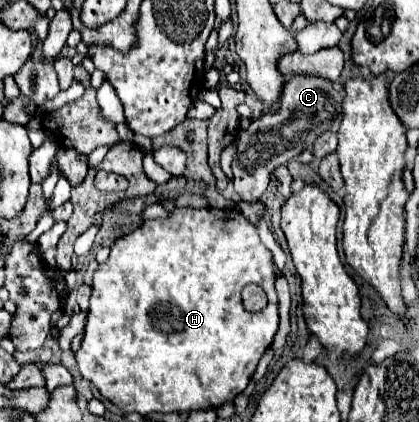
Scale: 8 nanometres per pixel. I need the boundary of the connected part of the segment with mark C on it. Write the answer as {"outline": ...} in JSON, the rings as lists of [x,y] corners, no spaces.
{"outline":[[[292,75],[286,79],[284,83],[284,97],[280,99],[278,111],[276,113],[266,113],[264,117],[260,117],[258,121],[252,121],[248,125],[248,129],[244,129],[238,135],[238,153],[232,161],[232,171],[234,171],[234,189],[240,195],[242,201],[256,201],[262,197],[262,193],[268,189],[270,183],[270,175],[274,173],[276,167],[286,165],[290,159],[298,157],[304,149],[310,149],[312,143],[316,141],[318,135],[322,135],[324,131],[330,129],[334,119],[340,119],[342,115],[342,101],[344,101],[344,91],[334,89],[334,83],[318,77],[318,75]]]}

